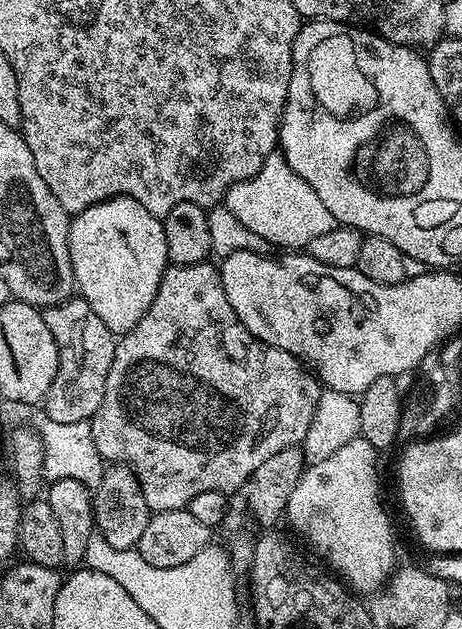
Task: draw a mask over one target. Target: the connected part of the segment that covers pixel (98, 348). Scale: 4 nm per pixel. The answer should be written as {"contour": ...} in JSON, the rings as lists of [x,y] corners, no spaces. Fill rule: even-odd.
{"contour":[[[70,298],[61,304],[51,304],[44,309],[43,315],[47,322],[47,330],[51,330],[51,338],[55,338],[59,350],[59,366],[51,386],[47,390],[43,401],[44,415],[54,422],[83,422],[92,421],[93,415],[99,410],[99,402],[103,402],[103,390],[107,386],[107,370],[111,370],[111,358],[115,358],[117,340],[115,333],[103,326],[99,314],[87,306],[87,302],[80,298]]]}

